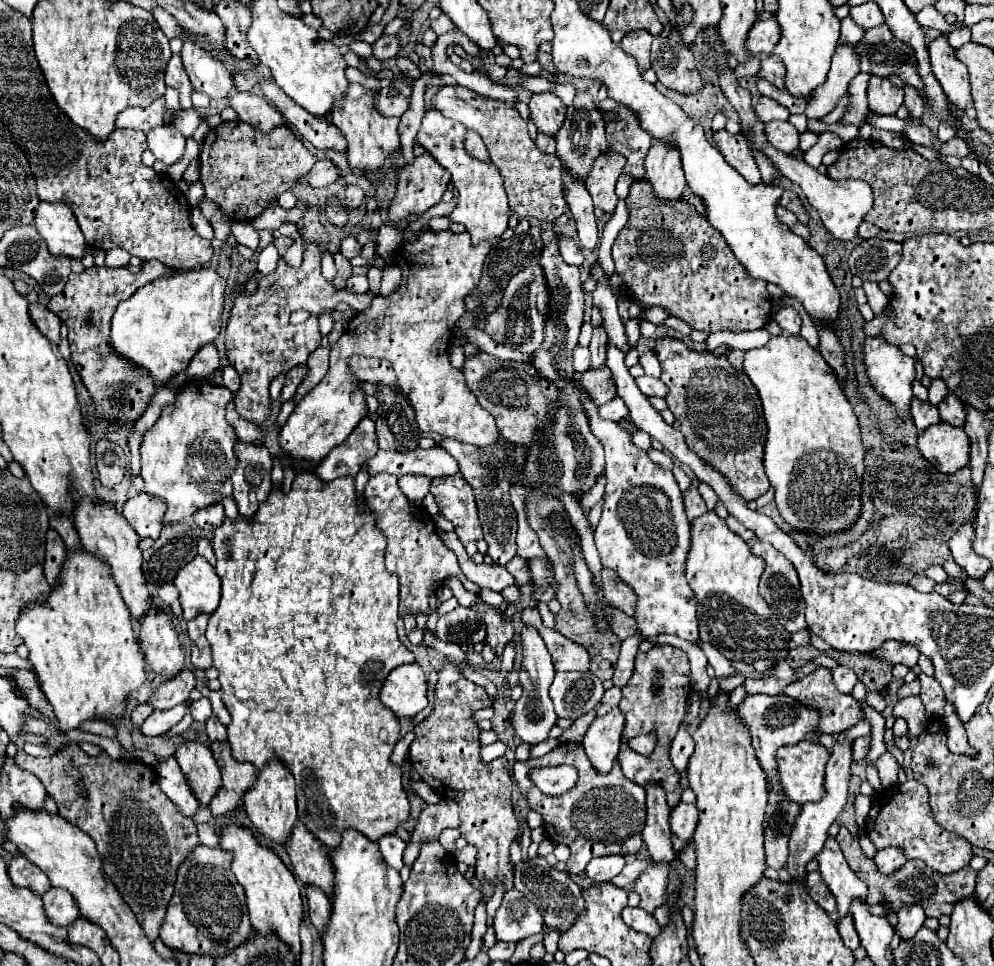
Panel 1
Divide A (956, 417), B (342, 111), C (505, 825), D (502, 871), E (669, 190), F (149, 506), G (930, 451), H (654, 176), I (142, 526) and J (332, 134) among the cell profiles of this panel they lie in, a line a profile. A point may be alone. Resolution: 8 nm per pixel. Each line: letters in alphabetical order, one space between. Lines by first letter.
A
B
C D
E H
F I
G
J

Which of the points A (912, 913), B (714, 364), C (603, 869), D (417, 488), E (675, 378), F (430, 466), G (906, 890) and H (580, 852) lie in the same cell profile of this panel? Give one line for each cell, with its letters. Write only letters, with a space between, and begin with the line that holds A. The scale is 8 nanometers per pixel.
A
B E
C
D
F
G
H

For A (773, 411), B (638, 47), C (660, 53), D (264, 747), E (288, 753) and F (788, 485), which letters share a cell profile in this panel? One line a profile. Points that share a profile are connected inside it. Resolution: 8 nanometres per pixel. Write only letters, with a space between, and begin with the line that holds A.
A F
B
C
D E

